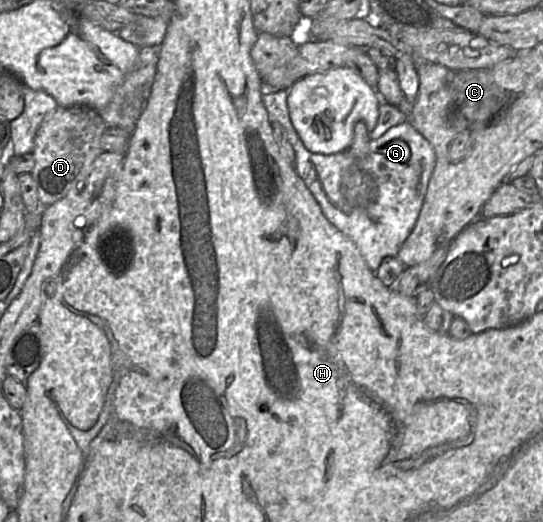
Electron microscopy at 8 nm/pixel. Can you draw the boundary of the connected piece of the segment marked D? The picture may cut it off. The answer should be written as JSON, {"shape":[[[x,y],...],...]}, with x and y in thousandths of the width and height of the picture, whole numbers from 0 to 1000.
{"shape":[[[107,203],[76,236],[59,295],[64,318],[57,328],[77,395],[118,379],[164,335],[177,303],[190,293],[186,262],[197,239],[180,213],[164,203]]]}

